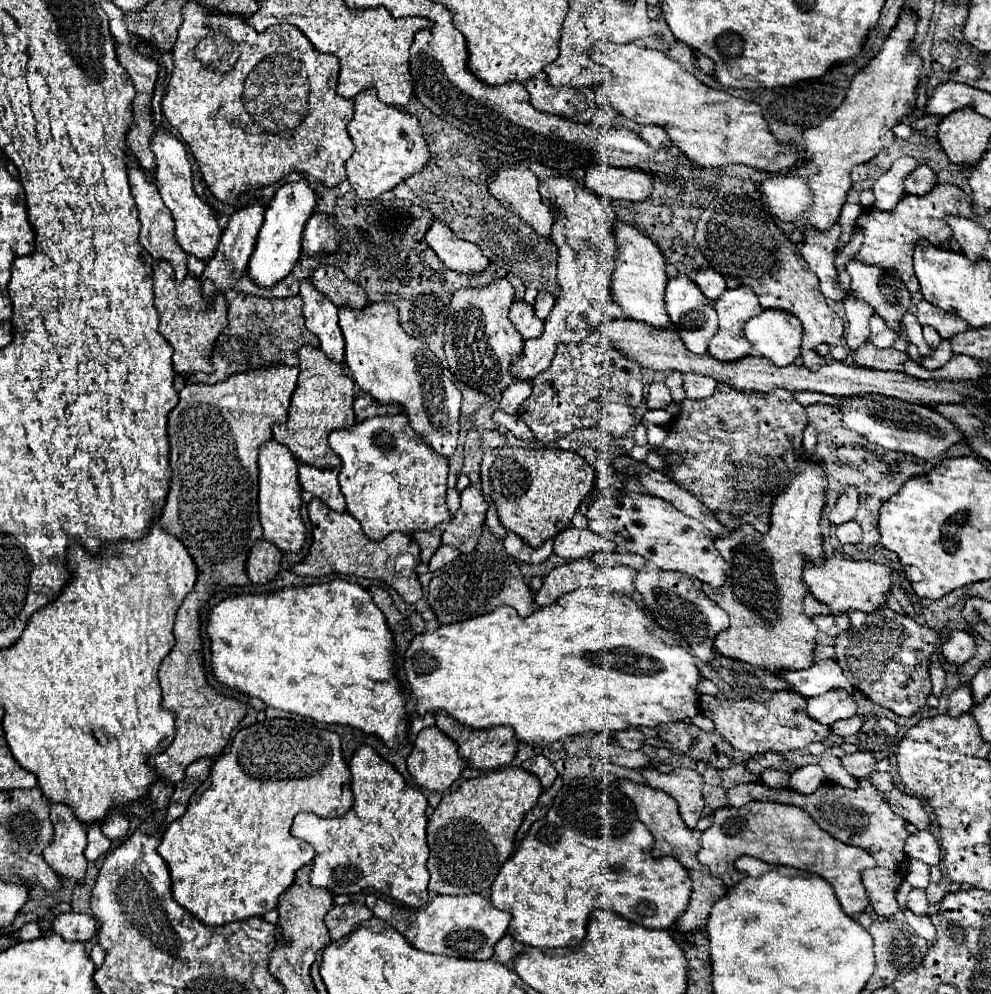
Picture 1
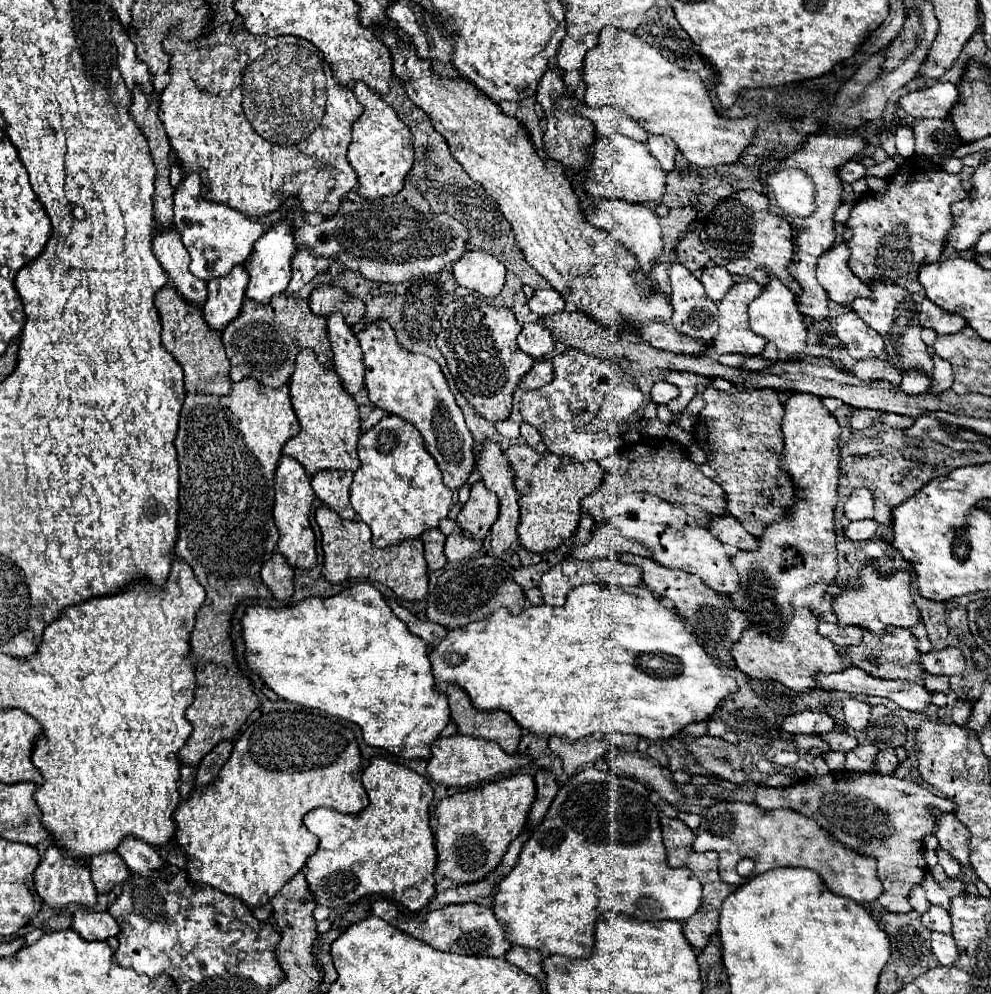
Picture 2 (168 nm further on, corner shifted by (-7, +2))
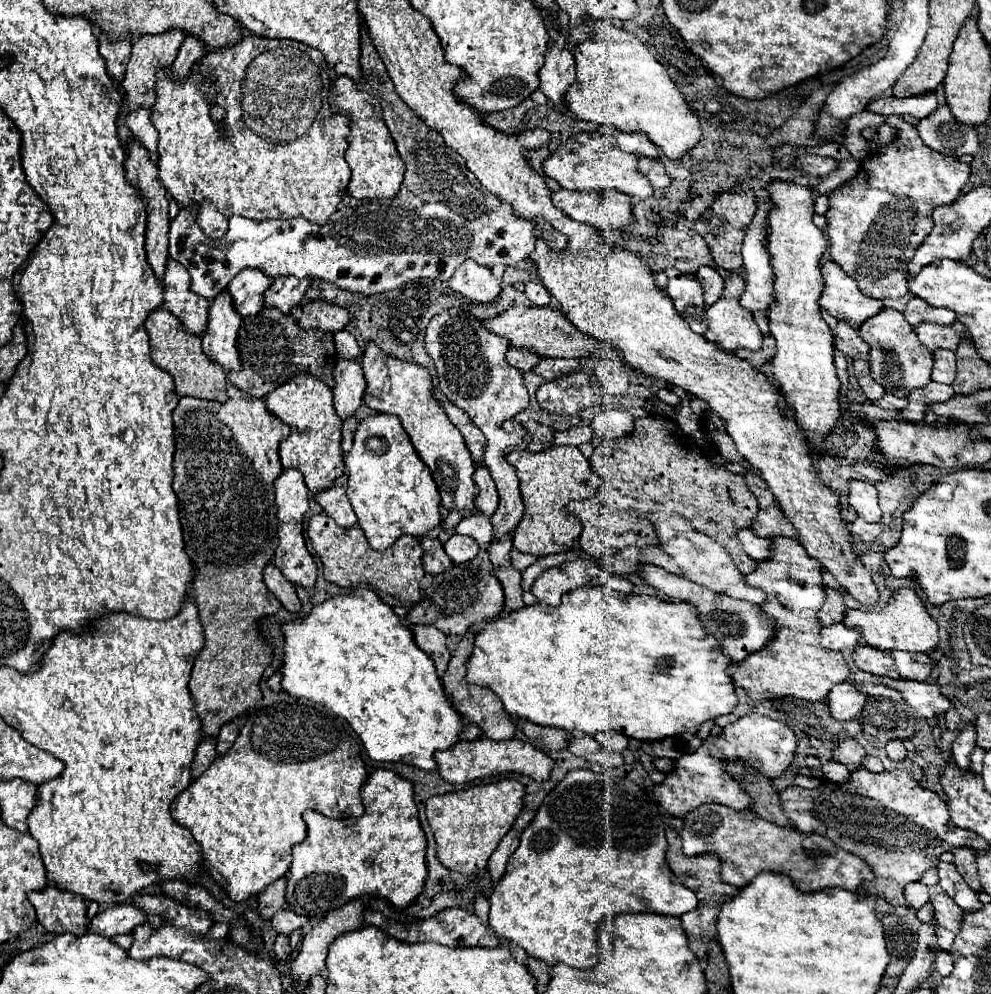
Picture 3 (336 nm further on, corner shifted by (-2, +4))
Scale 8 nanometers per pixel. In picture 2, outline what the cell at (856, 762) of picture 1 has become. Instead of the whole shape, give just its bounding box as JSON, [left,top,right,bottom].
[872,749,898,775]

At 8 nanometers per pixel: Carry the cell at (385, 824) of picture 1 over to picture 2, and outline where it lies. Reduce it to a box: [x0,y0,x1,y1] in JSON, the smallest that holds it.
[304,757,436,911]

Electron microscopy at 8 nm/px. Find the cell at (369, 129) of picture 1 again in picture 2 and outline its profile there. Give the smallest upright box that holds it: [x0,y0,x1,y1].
[347,83,414,199]

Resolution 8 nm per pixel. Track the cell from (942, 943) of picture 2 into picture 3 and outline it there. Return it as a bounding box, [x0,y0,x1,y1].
[935,953,953,977]

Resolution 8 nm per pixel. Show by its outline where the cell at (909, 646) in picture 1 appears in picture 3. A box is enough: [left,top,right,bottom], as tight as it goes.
[853,645,899,679]

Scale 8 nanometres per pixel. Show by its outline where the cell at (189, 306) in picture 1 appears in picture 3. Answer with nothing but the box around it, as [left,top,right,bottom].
[145,309,227,403]

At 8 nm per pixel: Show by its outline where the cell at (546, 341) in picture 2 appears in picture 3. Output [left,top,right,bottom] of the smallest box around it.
[507,349,539,373]

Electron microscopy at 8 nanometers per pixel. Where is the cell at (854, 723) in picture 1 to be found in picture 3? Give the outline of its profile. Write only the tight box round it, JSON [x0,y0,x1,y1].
[829,683,865,721]

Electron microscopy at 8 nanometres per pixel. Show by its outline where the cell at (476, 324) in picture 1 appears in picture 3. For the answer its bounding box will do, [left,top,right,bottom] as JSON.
[425,309,529,541]

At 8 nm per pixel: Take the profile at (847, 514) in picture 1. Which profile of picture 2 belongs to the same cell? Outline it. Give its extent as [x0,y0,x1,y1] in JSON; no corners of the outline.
[844,489,874,521]

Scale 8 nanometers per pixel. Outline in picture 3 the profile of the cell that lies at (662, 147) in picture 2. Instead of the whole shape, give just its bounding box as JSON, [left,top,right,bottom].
[639,157,671,189]

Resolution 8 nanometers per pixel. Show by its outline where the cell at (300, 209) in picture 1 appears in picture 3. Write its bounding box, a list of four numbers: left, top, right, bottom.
[225,269,273,317]

